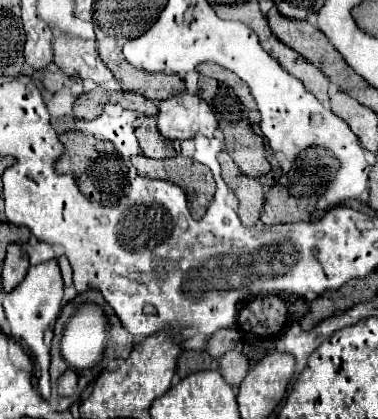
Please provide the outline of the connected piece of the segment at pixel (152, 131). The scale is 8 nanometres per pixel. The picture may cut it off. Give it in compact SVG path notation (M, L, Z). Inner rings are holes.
M137 117L133 123L139 147L147 157L175 157L179 155L179 141L165 139L155 125L155 117Z

